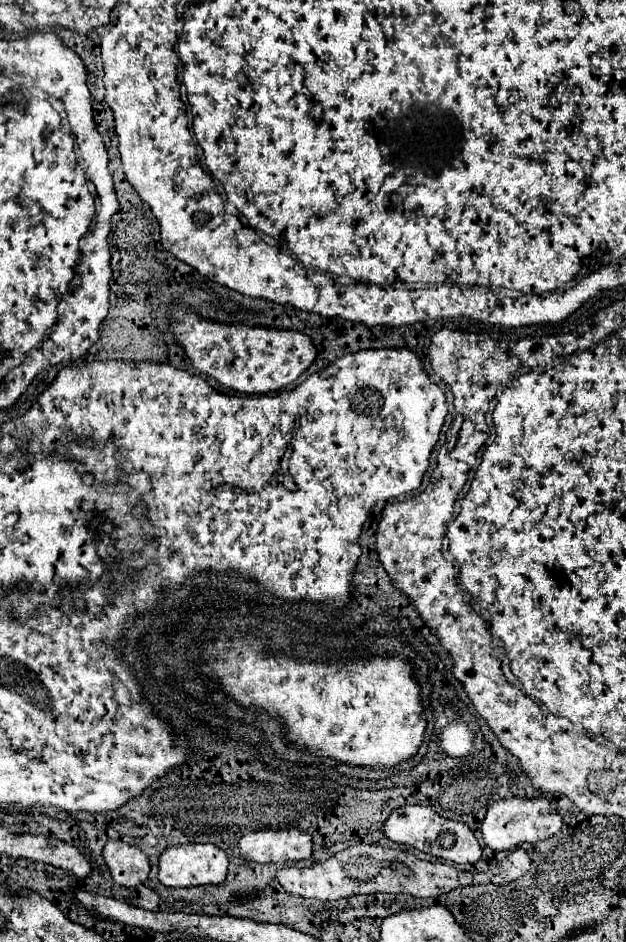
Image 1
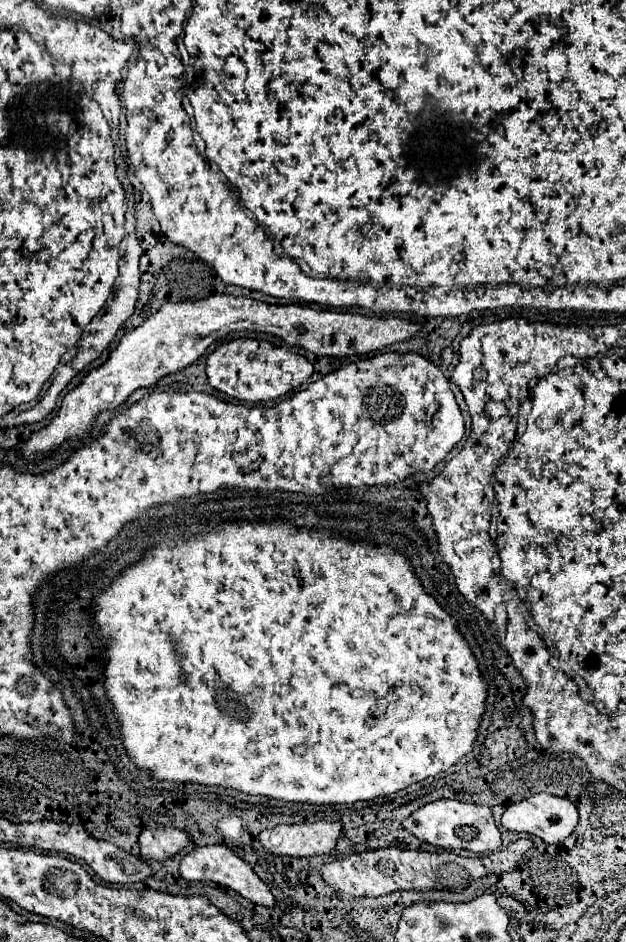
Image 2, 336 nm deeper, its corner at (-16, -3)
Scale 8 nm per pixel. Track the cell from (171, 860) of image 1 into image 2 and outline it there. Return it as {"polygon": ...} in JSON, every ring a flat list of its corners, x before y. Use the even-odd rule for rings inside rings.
{"polygon":[[208,845,208,847,196,847,192,849,188,855,182,857,180,863,180,875,186,881,214,881,218,885,226,885,230,889,234,889,236,893,240,893,242,897,246,897,248,901,256,903,256,905,264,905,264,907,274,907,276,899,272,895,272,891,268,889,268,885,252,871,252,867,242,861,238,855,234,855,228,847,224,845]]}

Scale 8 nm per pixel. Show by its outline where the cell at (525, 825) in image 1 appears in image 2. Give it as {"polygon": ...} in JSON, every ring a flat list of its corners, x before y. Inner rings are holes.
{"polygon":[[538,793,538,795,532,795,528,799,524,799,524,801,518,801,518,803,510,805,502,815,502,825,508,831,536,835,536,837,544,839,546,843,560,843,576,829,578,809,568,799,560,799,560,797,554,797,554,795,548,795,548,793]]}

